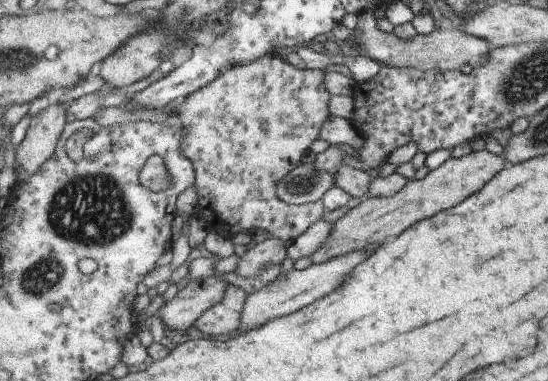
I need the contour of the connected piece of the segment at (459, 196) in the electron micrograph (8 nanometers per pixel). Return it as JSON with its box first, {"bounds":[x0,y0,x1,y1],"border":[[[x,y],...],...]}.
{"bounds":[311,149,507,264],"border":[[[484,149],[457,159],[449,158],[437,169],[429,171],[422,180],[411,180],[397,195],[390,198],[367,198],[348,211],[334,223],[330,237],[322,248],[311,255],[311,260],[315,264],[324,264],[349,253],[363,251],[369,244],[383,243],[389,237],[397,237],[413,223],[463,203],[467,197],[481,191],[495,175],[507,167],[505,151],[497,155]]]}

